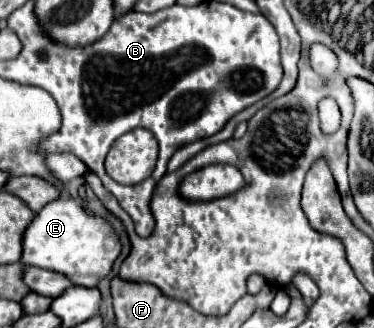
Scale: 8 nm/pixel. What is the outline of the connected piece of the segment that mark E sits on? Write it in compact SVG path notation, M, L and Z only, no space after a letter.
M58 197L44 205L26 227L22 237L20 263L48 271L60 271L74 285L96 287L98 281L110 273L118 253L118 237L104 219L84 211L74 199Z

